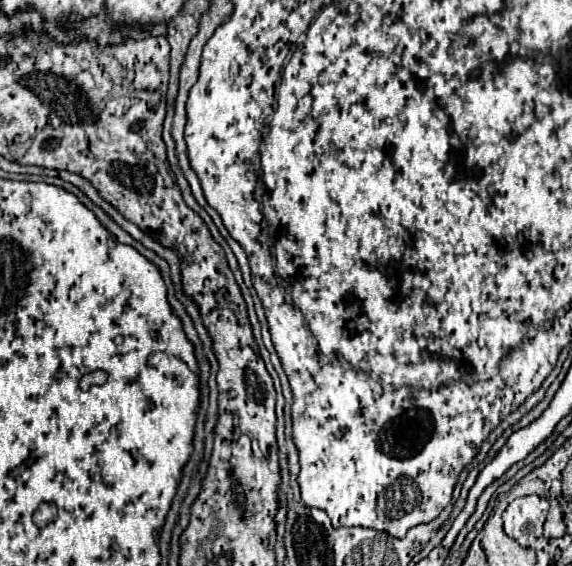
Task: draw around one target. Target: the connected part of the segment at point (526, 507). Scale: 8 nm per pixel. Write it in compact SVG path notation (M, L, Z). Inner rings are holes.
M537 495L516 498L502 514L504 532L523 547L531 546L531 535L540 545L548 509L548 500Z

